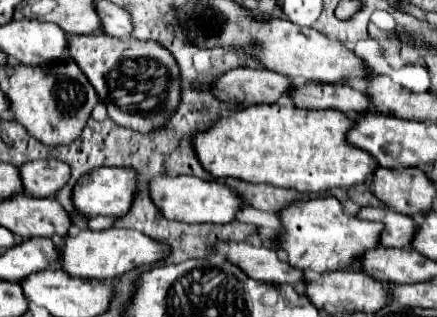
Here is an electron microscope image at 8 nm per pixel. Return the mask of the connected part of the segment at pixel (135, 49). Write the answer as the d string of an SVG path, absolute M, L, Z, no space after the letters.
M106 34L68 36L68 54L86 74L100 100L108 106L108 116L120 126L138 132L162 126L180 102L180 70L168 50L156 42L138 38L108 38Z

